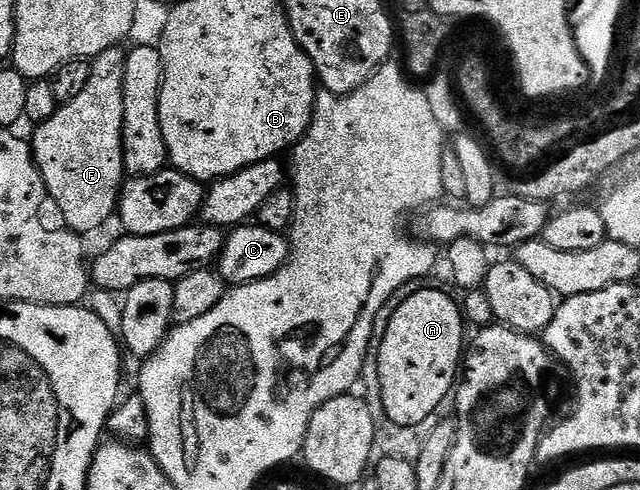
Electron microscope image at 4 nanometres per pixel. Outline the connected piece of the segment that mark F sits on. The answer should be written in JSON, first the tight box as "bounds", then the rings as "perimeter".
{"bounds":[30,45,127,236],"perimeter":[[[122,45],[101,52],[91,62],[89,84],[81,91],[77,100],[62,103],[59,110],[49,120],[34,127],[35,138],[30,139],[31,152],[35,163],[45,180],[45,188],[52,203],[59,205],[63,213],[66,229],[75,231],[80,236],[88,236],[99,230],[110,218],[114,219],[119,204],[119,191],[123,189],[125,171],[123,168],[123,81],[127,50]]]}

